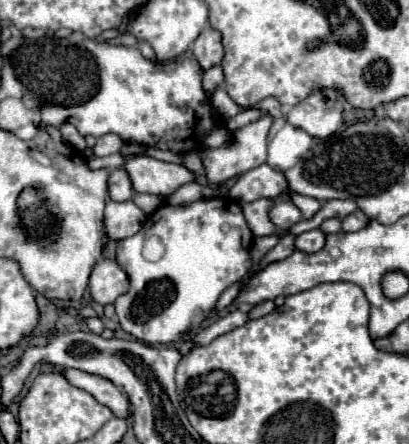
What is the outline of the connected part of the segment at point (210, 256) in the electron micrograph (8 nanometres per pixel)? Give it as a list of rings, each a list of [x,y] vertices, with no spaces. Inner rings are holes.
[[[230,197],[202,199],[188,207],[160,205],[152,215],[148,215],[144,227],[134,237],[118,241],[116,247],[116,261],[130,279],[130,291],[126,295],[120,295],[114,303],[122,329],[150,345],[168,345],[180,341],[194,325],[204,321],[204,317],[214,309],[220,293],[226,287],[238,283],[250,271],[250,267],[254,265],[248,253],[250,247],[252,233],[246,225],[246,219],[242,217],[240,205]],[[150,235],[160,237],[160,241],[164,243],[164,255],[160,261],[146,261],[142,257],[144,241]]]

